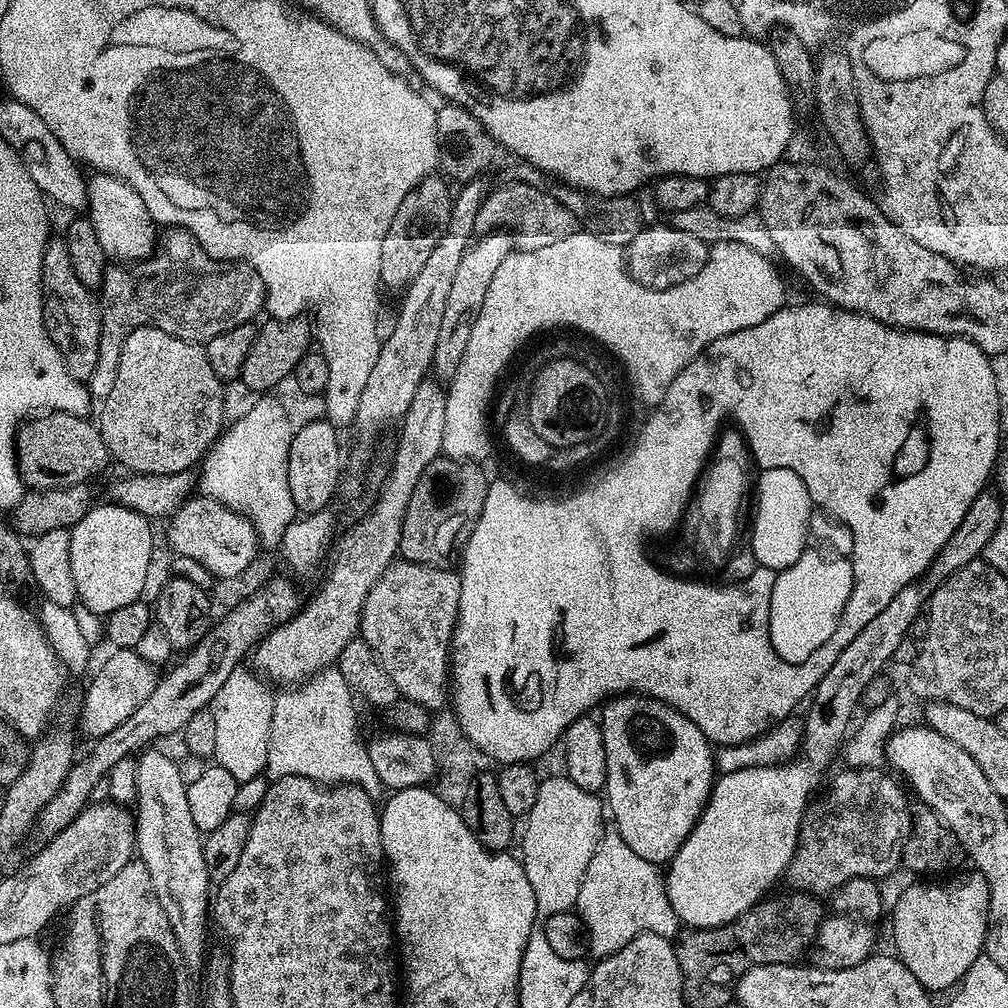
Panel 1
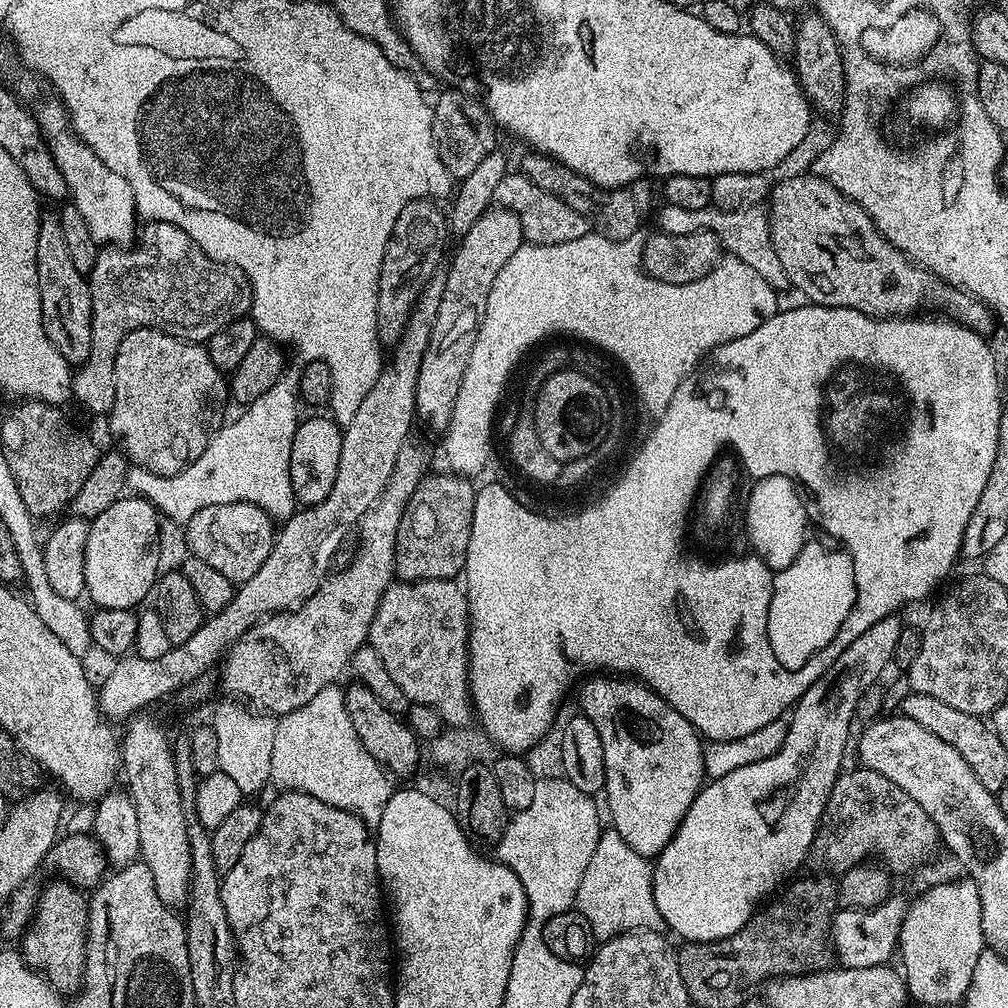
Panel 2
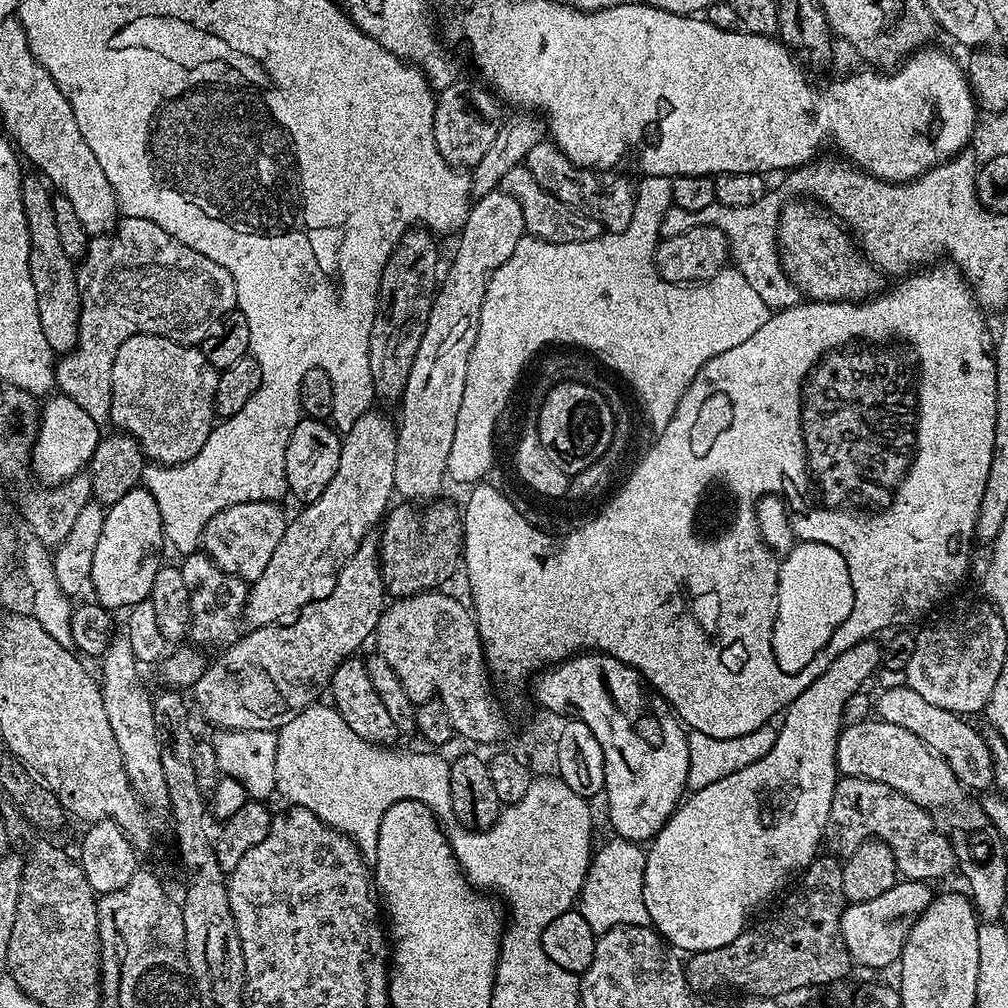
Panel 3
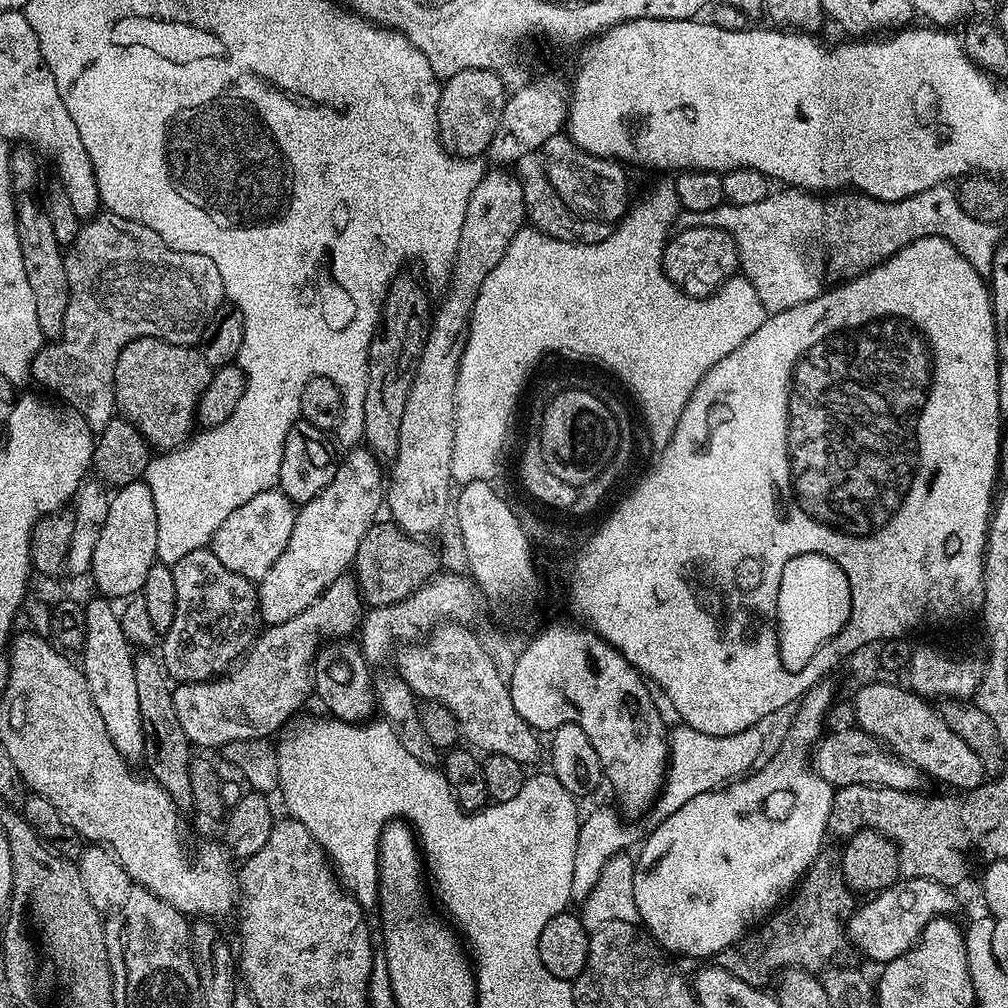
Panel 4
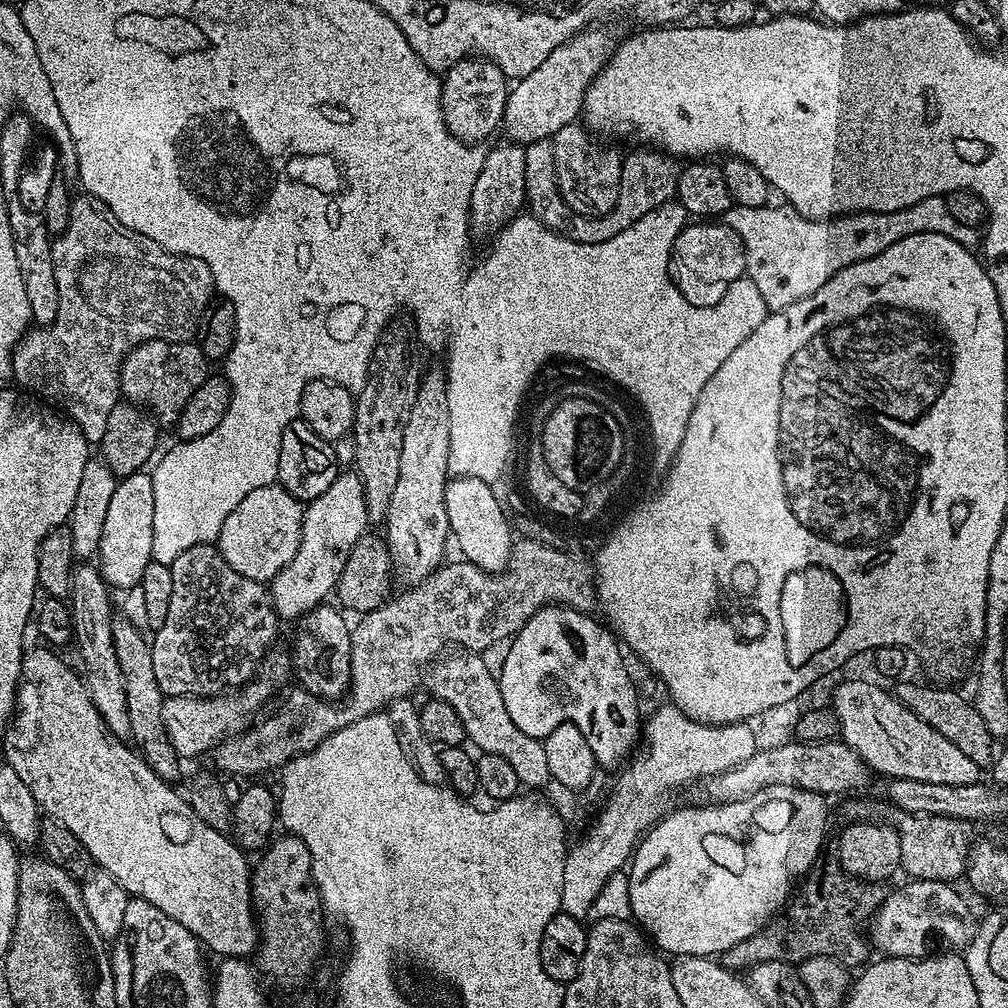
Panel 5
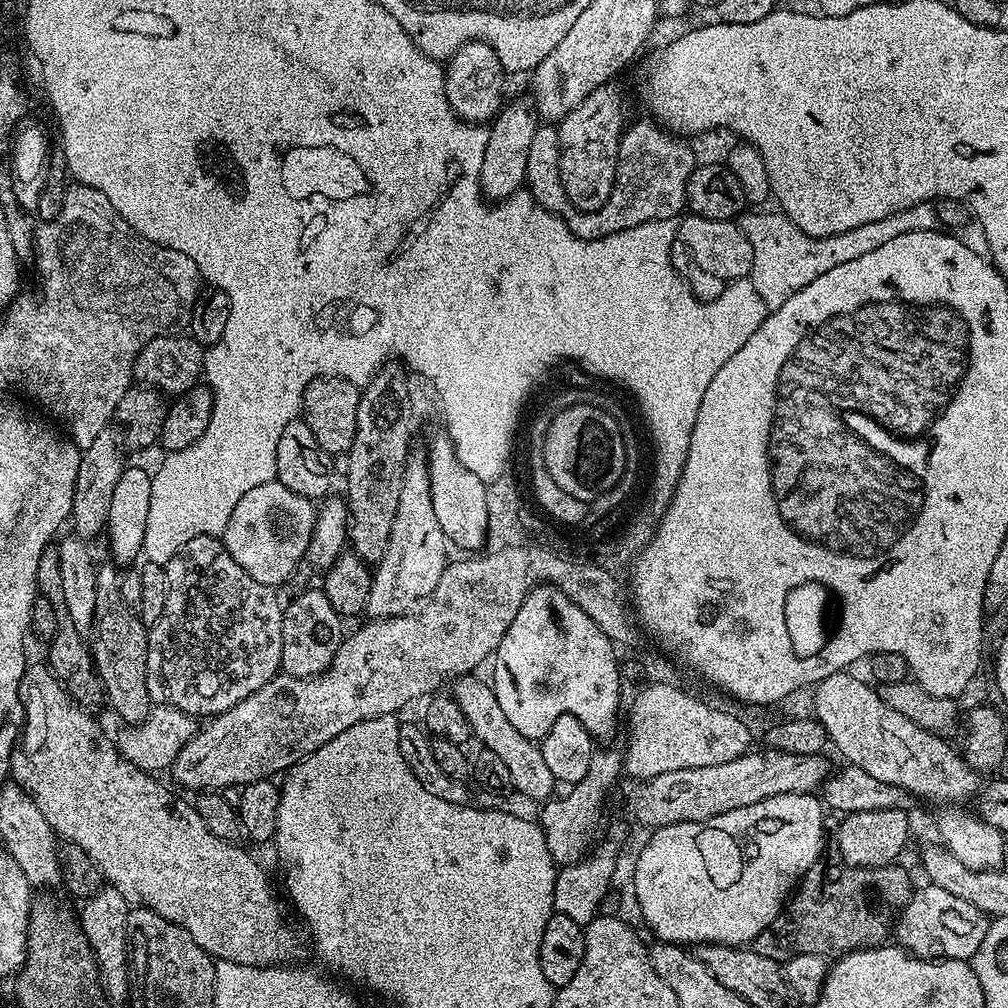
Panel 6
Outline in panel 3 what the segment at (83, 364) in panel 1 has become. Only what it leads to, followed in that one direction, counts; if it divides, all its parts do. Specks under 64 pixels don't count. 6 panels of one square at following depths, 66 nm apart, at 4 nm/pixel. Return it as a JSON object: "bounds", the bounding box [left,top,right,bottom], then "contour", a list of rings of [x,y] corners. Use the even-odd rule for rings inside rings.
{"bounds":[20,175,80,353],"contour":[[[25,175],[20,182],[22,190],[22,206],[26,210],[26,226],[30,230],[30,278],[34,278],[34,294],[38,298],[38,318],[42,326],[42,334],[46,334],[46,342],[53,353],[71,352],[78,342],[78,322],[80,321],[80,295],[76,281],[77,265],[62,250],[62,242],[58,239],[58,225],[54,219],[53,193],[49,185],[39,175]]]}

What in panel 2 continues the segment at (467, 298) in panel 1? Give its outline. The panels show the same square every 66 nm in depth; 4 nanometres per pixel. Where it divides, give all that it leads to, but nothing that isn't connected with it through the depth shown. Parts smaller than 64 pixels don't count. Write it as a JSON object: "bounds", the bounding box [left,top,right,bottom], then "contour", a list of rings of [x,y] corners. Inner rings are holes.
{"bounds":[415,206,525,434],"contour":[[[493,206],[487,208],[470,226],[466,235],[459,237],[460,245],[452,256],[452,265],[448,272],[443,273],[444,289],[442,290],[442,302],[438,302],[438,314],[434,318],[434,330],[430,330],[430,342],[426,342],[426,354],[422,354],[422,366],[418,370],[416,379],[416,411],[415,419],[420,420],[436,434],[443,433],[448,427],[452,411],[454,410],[454,398],[458,398],[458,386],[462,386],[462,374],[466,374],[466,366],[470,362],[470,354],[476,345],[476,338],[480,331],[480,320],[484,317],[486,302],[490,298],[490,286],[494,286],[494,278],[498,278],[498,270],[510,262],[514,250],[518,250],[525,243],[522,222],[518,222],[518,214],[511,212],[509,208]]]}

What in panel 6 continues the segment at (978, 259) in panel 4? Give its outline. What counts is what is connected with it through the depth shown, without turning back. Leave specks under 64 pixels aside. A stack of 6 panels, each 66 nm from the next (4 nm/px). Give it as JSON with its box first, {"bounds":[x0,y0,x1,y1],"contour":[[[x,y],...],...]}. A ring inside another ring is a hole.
{"bounds":[738,203,937,310],"contour":[[[931,203],[919,204],[910,210],[878,218],[878,222],[866,222],[866,226],[854,226],[854,230],[846,230],[842,234],[826,238],[808,236],[779,210],[764,211],[768,210],[745,211],[738,223],[742,234],[750,238],[750,250],[754,250],[750,273],[752,285],[769,310],[782,306],[782,302],[802,290],[802,286],[810,286],[814,278],[826,274],[826,270],[834,270],[834,266],[842,266],[842,262],[862,258],[862,254],[870,254],[870,250],[878,250],[878,246],[899,238],[902,234],[931,232],[937,227],[936,210]]]}

